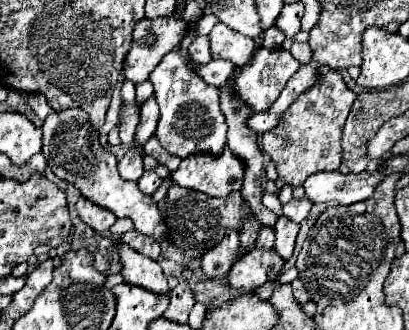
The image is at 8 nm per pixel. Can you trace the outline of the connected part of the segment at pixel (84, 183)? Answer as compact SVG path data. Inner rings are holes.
M65 109L53 111L43 123L43 155L51 167L51 171L65 179L67 183L75 185L83 197L113 211L117 217L129 217L135 223L135 229L143 235L153 235L161 239L167 231L163 219L159 215L157 205L153 199L139 191L135 181L121 179L117 171L117 159L111 151L101 147L99 133L89 123L89 117L81 109Z

